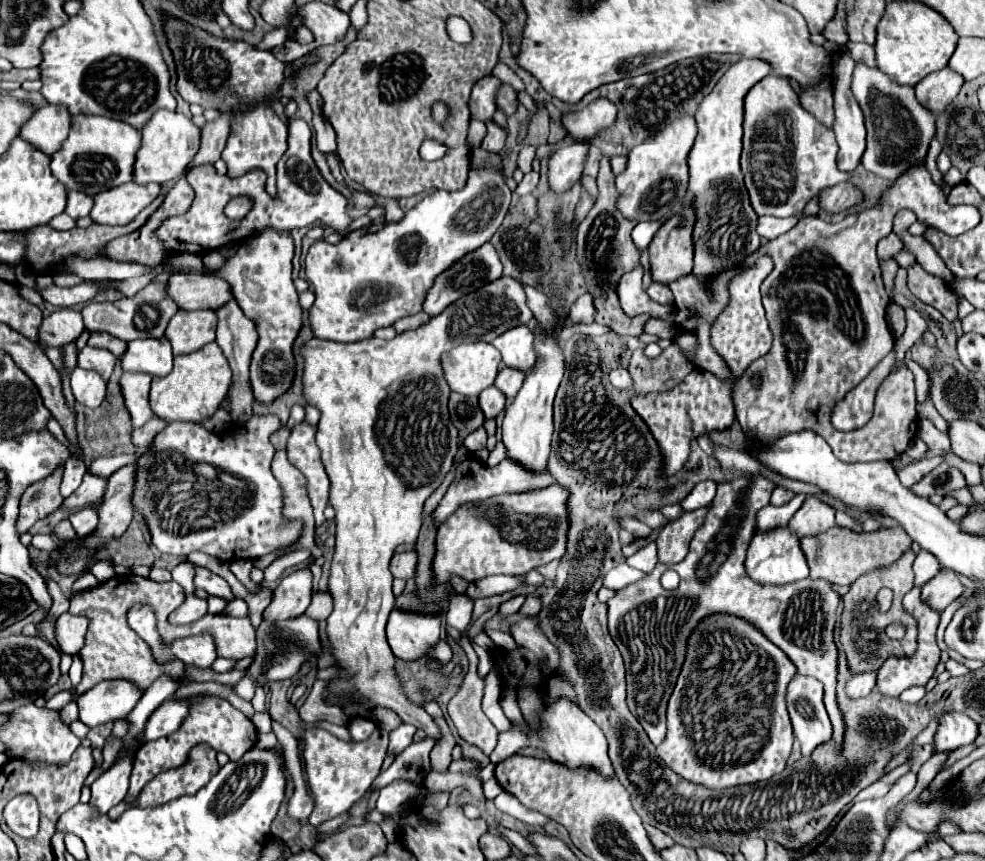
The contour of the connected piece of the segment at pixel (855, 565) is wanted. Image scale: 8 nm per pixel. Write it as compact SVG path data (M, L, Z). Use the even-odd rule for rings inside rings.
M830 528L824 534L808 536L800 540L802 552L810 566L812 580L828 580L840 586L850 586L862 574L868 574L876 568L894 564L906 550L910 550L912 540L902 528L882 528L878 532L852 532L848 528Z

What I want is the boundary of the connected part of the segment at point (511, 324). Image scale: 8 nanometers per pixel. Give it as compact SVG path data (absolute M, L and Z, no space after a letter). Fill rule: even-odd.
M502 276L500 280L484 284L484 288L452 302L442 314L430 318L426 326L402 332L394 340L386 342L380 338L368 338L354 344L342 344L310 338L300 346L300 356L304 358L302 394L306 404L320 410L316 444L330 478L330 504L336 512L336 550L330 566L330 594L334 598L334 610L328 616L328 638L332 642L332 652L342 666L342 674L334 680L330 696L354 692L354 696L368 700L364 702L366 710L378 706L392 708L404 724L422 728L436 740L440 738L438 726L426 710L420 710L416 704L408 702L394 674L394 656L384 632L388 614L396 604L388 562L396 546L416 544L422 526L422 506L450 472L458 448L458 430L450 424L446 406L450 388L444 380L438 358L462 342L492 342L502 332L528 324L530 320L532 312L526 306L526 296L520 282L510 276ZM396 468L412 468L412 482L398 474Z

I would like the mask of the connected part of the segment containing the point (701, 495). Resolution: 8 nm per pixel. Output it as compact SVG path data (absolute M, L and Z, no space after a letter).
M704 480L700 484L694 486L694 490L680 502L682 508L686 512L690 510L696 510L696 508L702 508L702 506L708 506L712 502L712 498L716 496L716 482L714 480Z

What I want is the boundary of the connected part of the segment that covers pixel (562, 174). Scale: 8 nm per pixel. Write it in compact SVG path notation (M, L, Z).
M580 142L578 146L566 146L556 150L548 160L548 186L554 194L566 194L582 176L588 144Z

